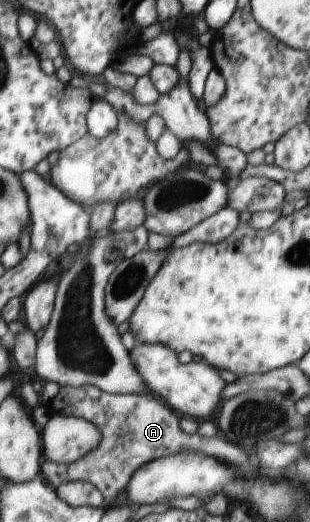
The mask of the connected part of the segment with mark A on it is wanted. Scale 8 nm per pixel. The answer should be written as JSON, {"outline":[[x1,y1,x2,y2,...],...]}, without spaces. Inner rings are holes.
{"outline":[[91,385,80,387,61,386,57,395,43,404,48,415,80,416,91,423,100,434,100,441,85,456,79,457,69,464,55,464,44,461,41,478,53,489,68,482,83,481,91,483,102,493,107,505,115,505,117,497,124,493,135,473,143,466,164,456,180,452,200,452,215,457,225,464,243,469,247,475,253,475,253,467,247,461,243,449,225,439,199,437,197,433,187,434,179,429,179,421,175,413,171,413,165,405,155,401,151,394,109,394]]}

